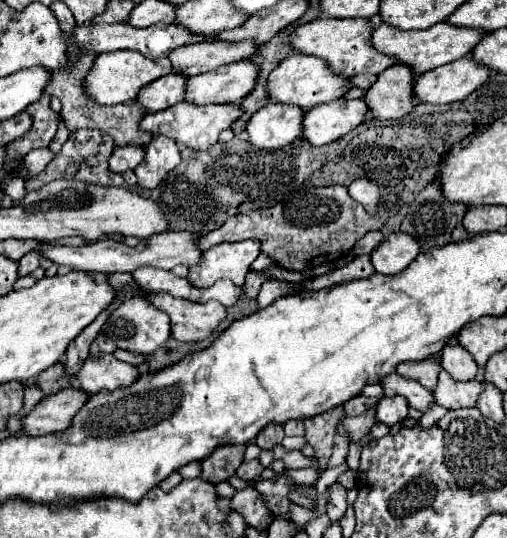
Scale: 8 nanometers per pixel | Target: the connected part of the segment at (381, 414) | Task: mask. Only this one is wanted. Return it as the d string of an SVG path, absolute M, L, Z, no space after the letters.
M402 396L382 398L376 406L376 418L386 426L394 426L402 422L406 416L408 416L408 402Z

